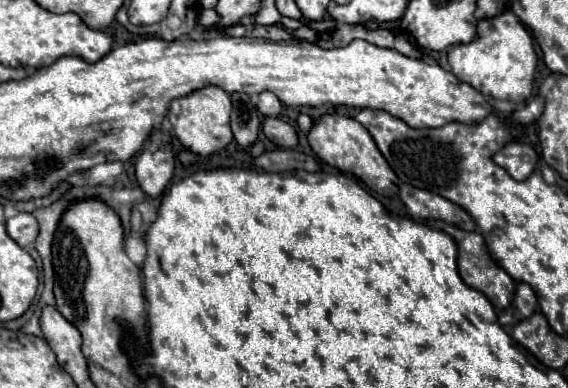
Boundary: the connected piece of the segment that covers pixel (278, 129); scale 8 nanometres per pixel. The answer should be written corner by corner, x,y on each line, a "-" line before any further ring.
277,117
265,119
263,133
265,133
265,137
269,141
273,141
281,149
291,149
291,147
297,147
297,143
299,143
295,127
291,127
289,123
285,123
285,121
277,119

